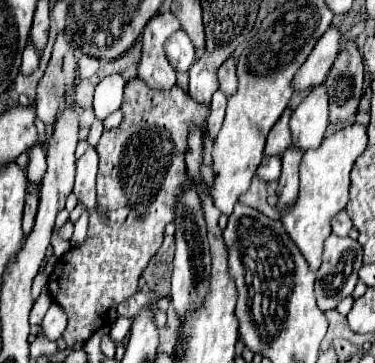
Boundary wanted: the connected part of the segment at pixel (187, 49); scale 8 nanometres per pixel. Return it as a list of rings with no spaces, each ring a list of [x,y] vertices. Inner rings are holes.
[[[180,29],[178,33],[174,33],[168,41],[166,41],[166,57],[170,61],[170,65],[178,71],[178,73],[184,73],[192,67],[194,59],[196,59],[196,53],[194,53],[194,45],[192,41],[188,39],[188,35]]]

